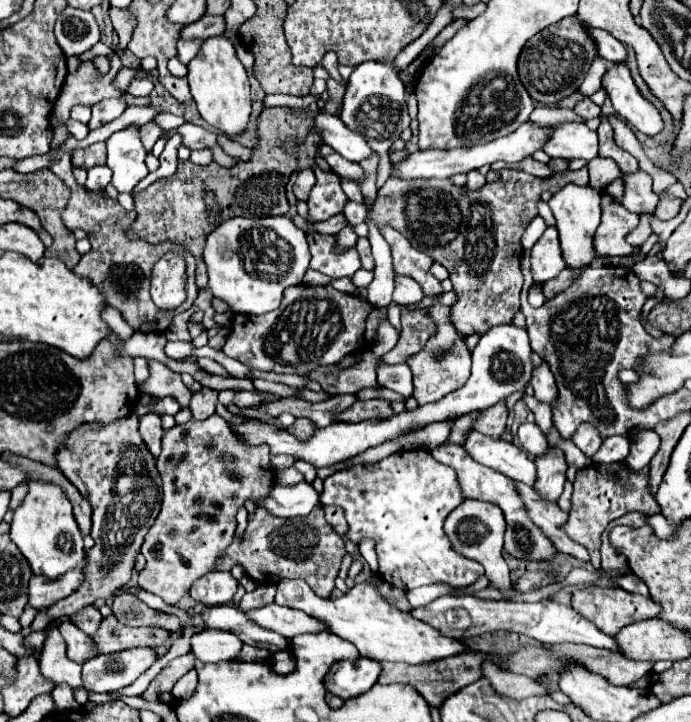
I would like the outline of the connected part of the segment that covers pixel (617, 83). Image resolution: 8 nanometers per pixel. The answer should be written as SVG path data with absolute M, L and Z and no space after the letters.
M614 63L602 75L602 89L608 93L614 111L638 131L646 135L656 135L662 131L662 117L658 109L638 93L624 63Z

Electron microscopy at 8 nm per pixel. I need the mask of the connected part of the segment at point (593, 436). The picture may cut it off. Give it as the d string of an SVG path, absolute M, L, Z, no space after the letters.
M582 425L578 427L578 431L574 433L572 441L576 443L576 447L586 455L586 457L592 457L600 445L602 445L602 439L598 435L598 431L592 427L592 425Z

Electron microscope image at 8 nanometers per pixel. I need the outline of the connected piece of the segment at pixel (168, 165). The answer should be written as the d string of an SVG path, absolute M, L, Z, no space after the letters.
M176 133L174 137L170 137L170 141L166 143L166 147L164 147L162 155L158 157L158 159L160 159L160 167L158 167L158 171L154 171L154 173L146 175L146 177L142 179L142 183L138 183L138 185L134 187L132 194L144 191L144 189L146 189L150 183L154 183L156 179L162 179L162 177L170 177L170 175L176 171L176 165L178 165L178 157L176 157L176 151L178 151L180 143L182 143L182 139L180 139L180 135L178 135L178 133Z

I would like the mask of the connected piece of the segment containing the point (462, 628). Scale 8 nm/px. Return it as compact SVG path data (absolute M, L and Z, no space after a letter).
M474 595L466 597L438 597L436 601L428 603L426 607L416 607L410 611L416 619L432 625L434 629L442 631L442 635L452 639L466 639L476 637L482 633L492 631L516 631L522 635L528 635L532 639L542 641L544 645L554 643L584 643L592 647L604 647L612 651L620 651L616 641L610 635L604 635L598 631L590 621L586 621L582 615L578 615L570 605L560 605L552 599L544 599L538 603L514 603L514 601L486 601L478 599Z

